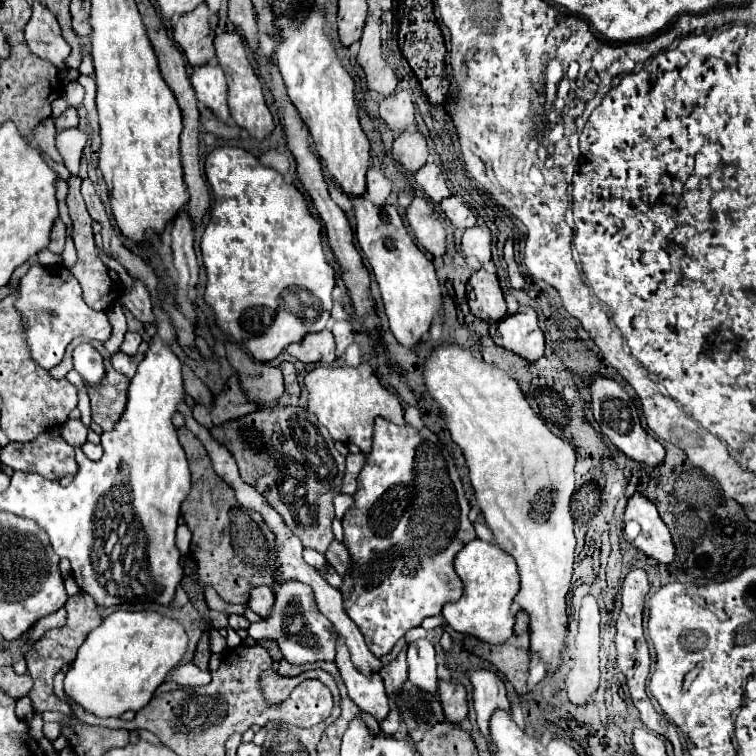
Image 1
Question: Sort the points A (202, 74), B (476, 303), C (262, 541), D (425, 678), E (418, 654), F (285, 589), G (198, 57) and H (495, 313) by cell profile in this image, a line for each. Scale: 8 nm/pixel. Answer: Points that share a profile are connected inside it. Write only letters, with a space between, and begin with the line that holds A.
A
B H
C
D E
F
G

